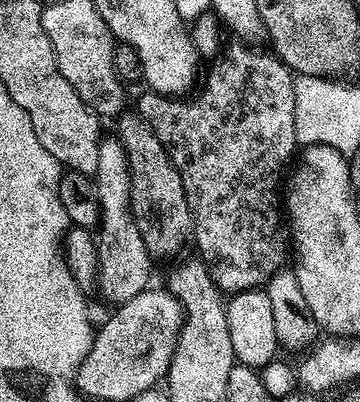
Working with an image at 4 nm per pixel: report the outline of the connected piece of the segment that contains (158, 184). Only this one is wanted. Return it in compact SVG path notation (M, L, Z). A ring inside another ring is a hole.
M129 110L118 115L115 123L115 139L124 146L127 154L131 174L131 206L139 234L143 234L143 246L147 246L154 261L169 260L184 250L185 243L190 243L193 235L193 219L187 206L187 194L183 190L183 178L179 178L179 170L175 170L167 150L163 150L163 142L155 138L151 126L147 126L145 119L136 111Z

